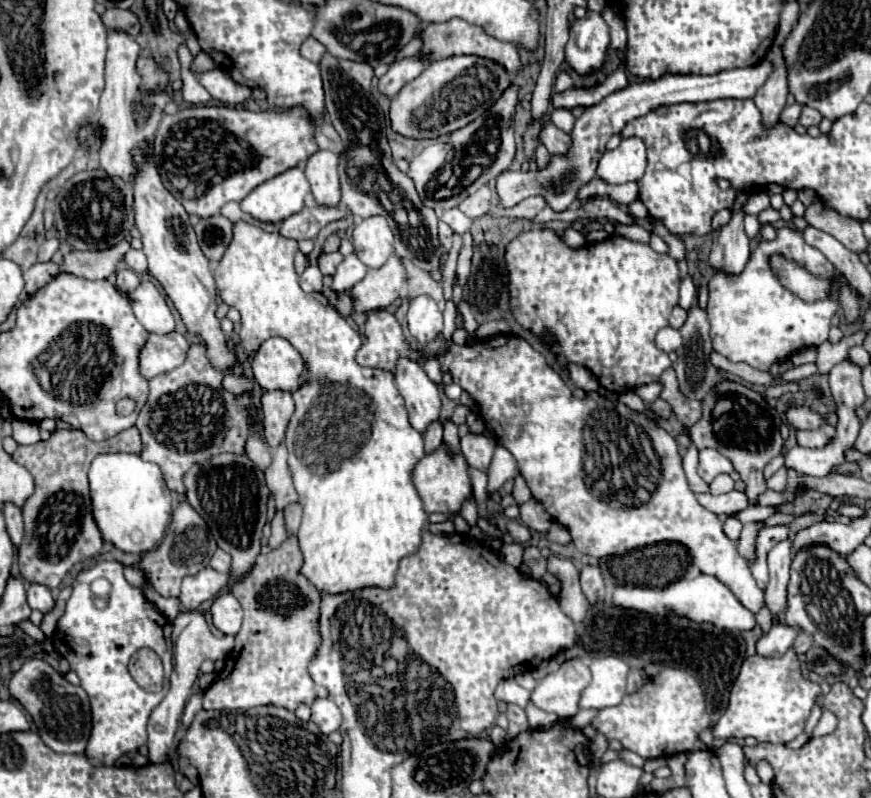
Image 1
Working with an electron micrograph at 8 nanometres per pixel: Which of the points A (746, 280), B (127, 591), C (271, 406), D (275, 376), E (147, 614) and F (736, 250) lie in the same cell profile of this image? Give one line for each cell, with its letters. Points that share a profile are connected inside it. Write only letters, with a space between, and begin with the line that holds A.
A
B E
C
D
F

